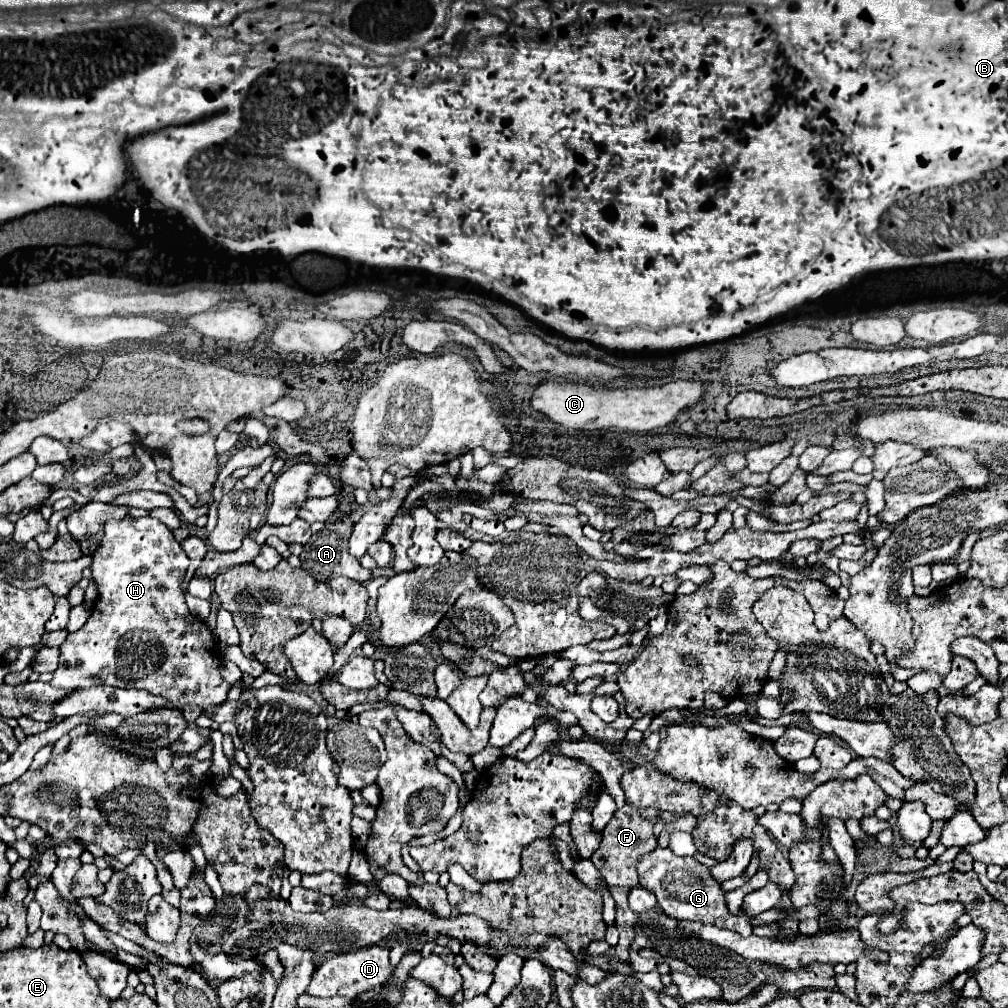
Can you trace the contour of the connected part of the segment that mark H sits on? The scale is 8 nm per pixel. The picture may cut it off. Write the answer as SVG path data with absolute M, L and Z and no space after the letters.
M150 515L146 517L124 517L124 519L112 519L106 523L106 533L104 533L104 539L102 539L102 545L100 549L92 555L92 577L94 581L98 583L98 599L94 603L94 609L92 609L92 615L88 617L88 621L84 623L84 627L80 627L78 631L70 633L68 639L60 645L60 661L58 661L58 669L52 673L52 679L50 679L50 685L52 687L60 687L60 689L76 689L76 687L88 687L88 685L112 685L112 687L118 687L118 689L144 689L152 695L160 695L168 701L174 701L178 705L198 705L198 707L208 707L208 705L220 705L228 691L230 691L230 685L220 677L220 655L216 651L216 639L212 635L212 631L208 629L208 625L196 617L192 617L186 601L184 601L184 591L182 591L182 581L184 581L184 575L186 575L186 569L188 569L188 555L184 553L184 549L180 547L180 543L174 539L172 531L160 521L160 519L154 519Z

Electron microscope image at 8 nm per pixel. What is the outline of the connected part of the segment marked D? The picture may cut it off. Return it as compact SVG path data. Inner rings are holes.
M380 945L358 949L358 951L352 951L352 953L340 953L340 955L326 959L320 967L316 967L306 993L314 995L314 997L340 995L340 997L348 997L348 999L354 999L354 997L358 997L360 993L366 993L366 991L380 993L382 987L396 981L394 969L396 967L392 967L392 963L390 963L390 949L380 947Z

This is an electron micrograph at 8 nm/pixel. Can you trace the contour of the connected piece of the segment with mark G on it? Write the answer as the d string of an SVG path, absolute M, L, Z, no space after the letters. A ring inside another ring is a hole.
M656 847L648 855L640 857L638 875L640 875L640 885L656 895L658 905L662 907L664 915L678 919L678 921L690 919L690 921L714 923L724 929L736 931L743 937L752 935L752 931L754 931L752 917L746 915L744 909L740 909L738 915L730 915L730 911L726 907L726 899L724 899L726 891L712 877L710 867L698 863L694 857L678 857L670 847L666 847L666 849Z

